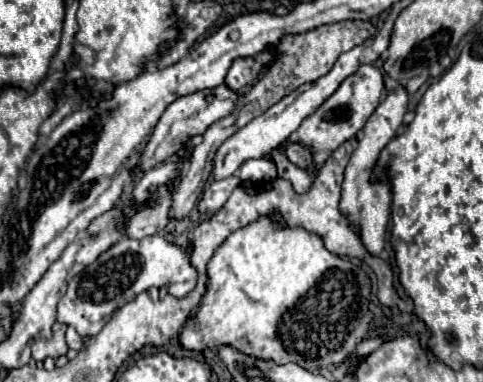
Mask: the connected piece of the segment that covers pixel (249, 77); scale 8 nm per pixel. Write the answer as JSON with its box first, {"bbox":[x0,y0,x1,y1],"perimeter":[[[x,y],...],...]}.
{"bbox":[225,49,275,91],"perimeter":[[[265,49],[263,53],[259,53],[255,57],[235,59],[231,69],[229,69],[229,73],[227,73],[227,77],[225,77],[225,85],[229,89],[239,91],[245,85],[253,83],[259,77],[259,73],[273,63],[273,53],[275,53],[273,49]]]}

